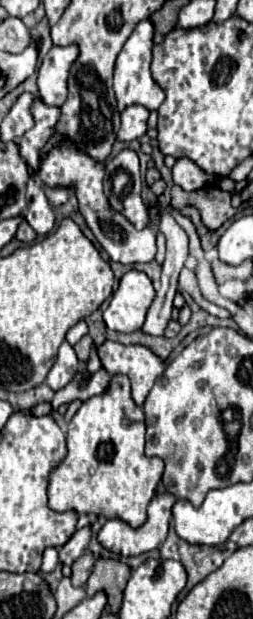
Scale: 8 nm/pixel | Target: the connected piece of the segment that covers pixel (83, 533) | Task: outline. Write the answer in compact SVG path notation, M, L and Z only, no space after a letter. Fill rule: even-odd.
M82 527L82 529L78 529L78 533L60 549L60 561L64 563L64 565L72 565L82 553L84 553L84 549L88 547L88 543L90 543L90 527Z

